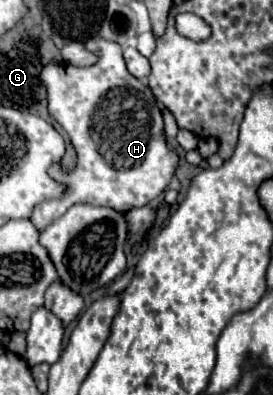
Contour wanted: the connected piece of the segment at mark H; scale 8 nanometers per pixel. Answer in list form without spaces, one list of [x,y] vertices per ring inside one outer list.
[[[94,37],[88,41],[90,51],[96,51],[100,55],[98,63],[92,67],[74,67],[68,63],[48,63],[40,71],[40,81],[46,87],[48,97],[48,111],[50,115],[62,125],[62,129],[68,133],[76,153],[78,153],[78,165],[72,173],[60,173],[60,165],[52,165],[48,175],[70,175],[70,191],[64,193],[64,197],[44,201],[36,205],[32,213],[34,225],[44,231],[52,221],[62,217],[68,207],[76,203],[90,203],[90,205],[106,205],[120,213],[128,213],[134,207],[144,207],[152,199],[156,199],[174,177],[174,171],[178,167],[180,155],[176,149],[168,147],[164,139],[164,121],[160,107],[156,103],[156,97],[152,95],[150,87],[132,77],[126,69],[122,47],[114,41],[106,41],[102,37]]]

